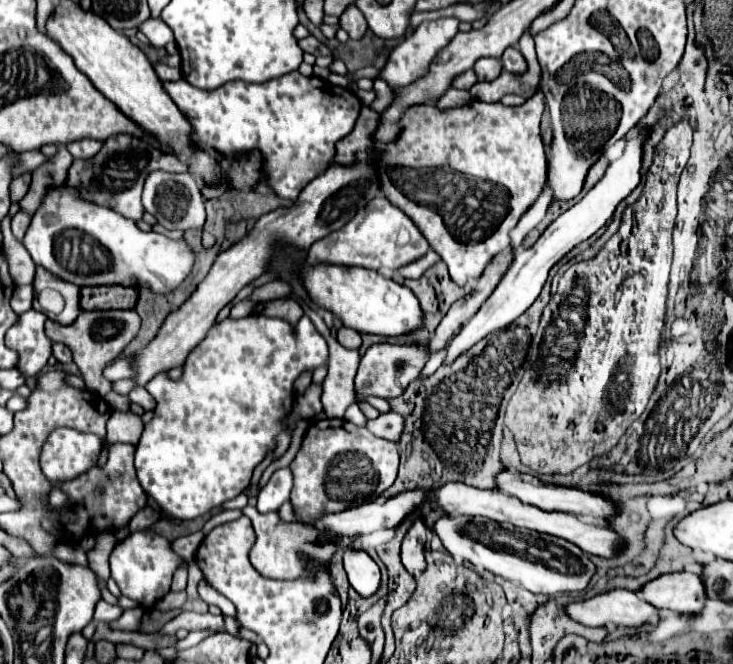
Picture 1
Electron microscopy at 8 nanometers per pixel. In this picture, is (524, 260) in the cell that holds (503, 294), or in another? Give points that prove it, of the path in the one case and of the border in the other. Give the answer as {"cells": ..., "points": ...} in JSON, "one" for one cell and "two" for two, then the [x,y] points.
{"cells":"one","points":[[508,287],[517,266]]}

